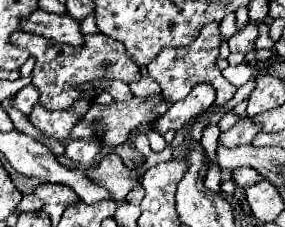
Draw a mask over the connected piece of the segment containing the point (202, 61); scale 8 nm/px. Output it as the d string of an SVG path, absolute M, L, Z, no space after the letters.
M208 23L200 29L198 37L190 45L160 51L160 55L156 55L156 59L146 67L148 75L162 87L162 97L170 103L174 103L174 99L178 99L178 93L191 91L194 86L200 83L209 83L214 85L214 89L216 89L216 103L224 105L234 95L236 87L230 85L222 77L222 73L216 65L218 47L220 47L220 23Z

